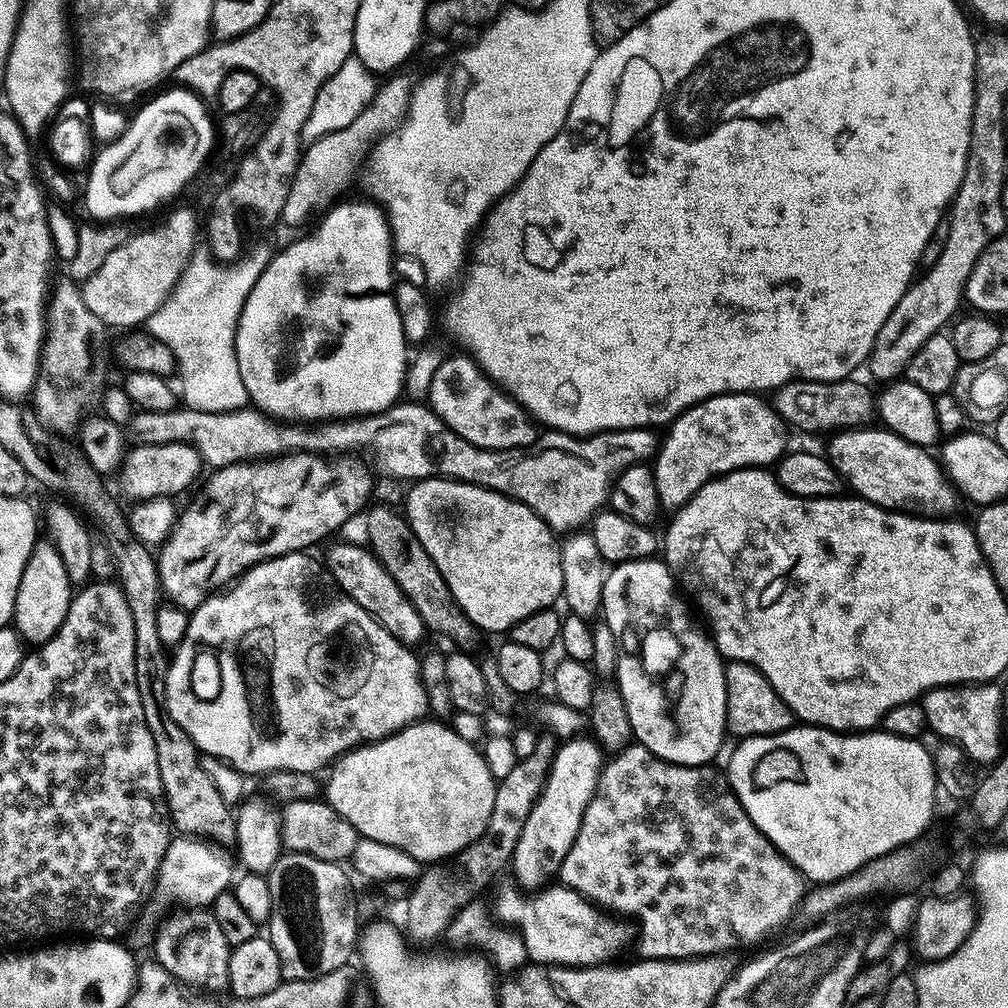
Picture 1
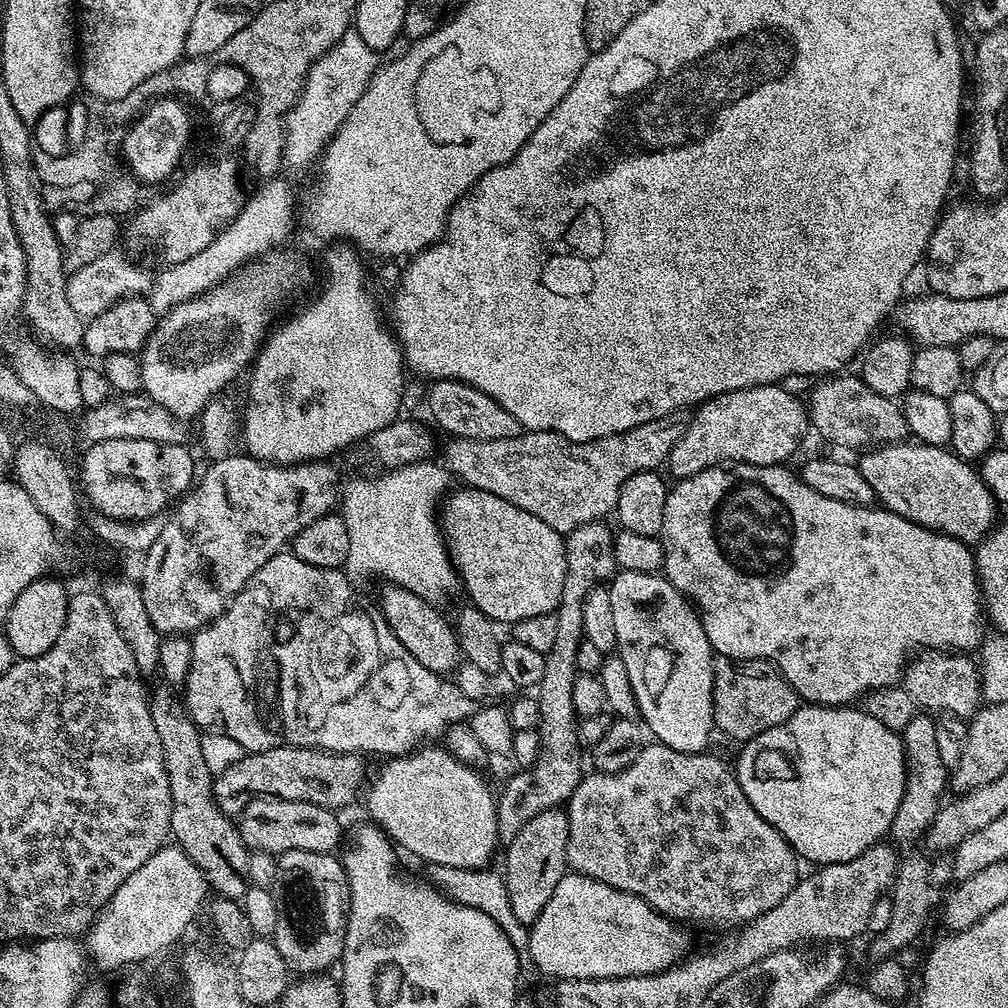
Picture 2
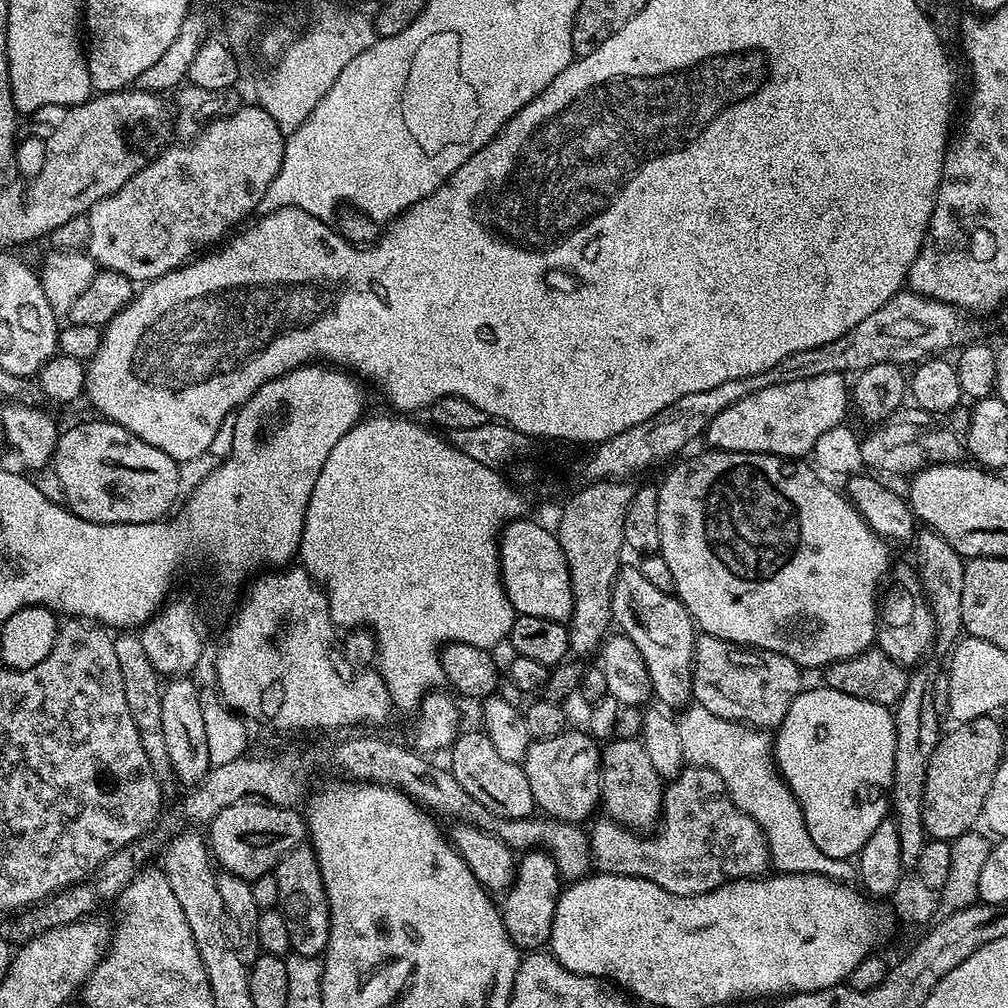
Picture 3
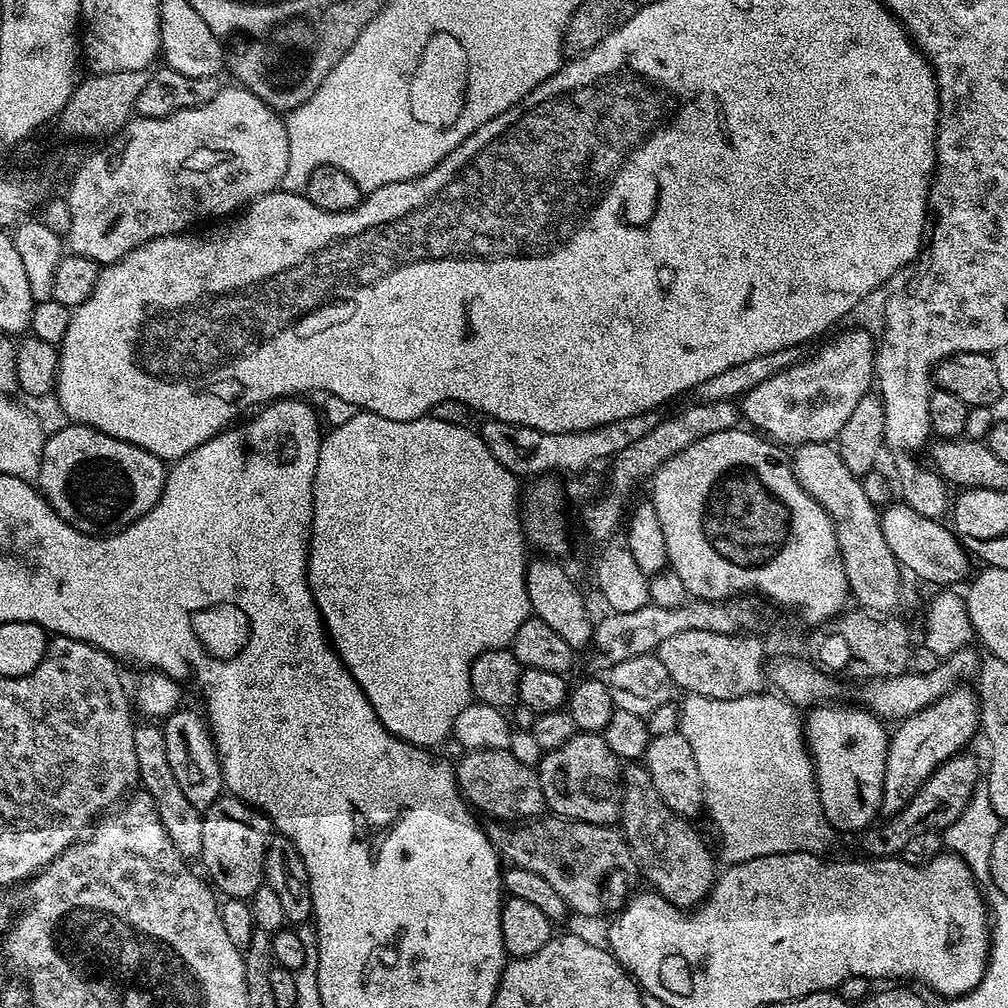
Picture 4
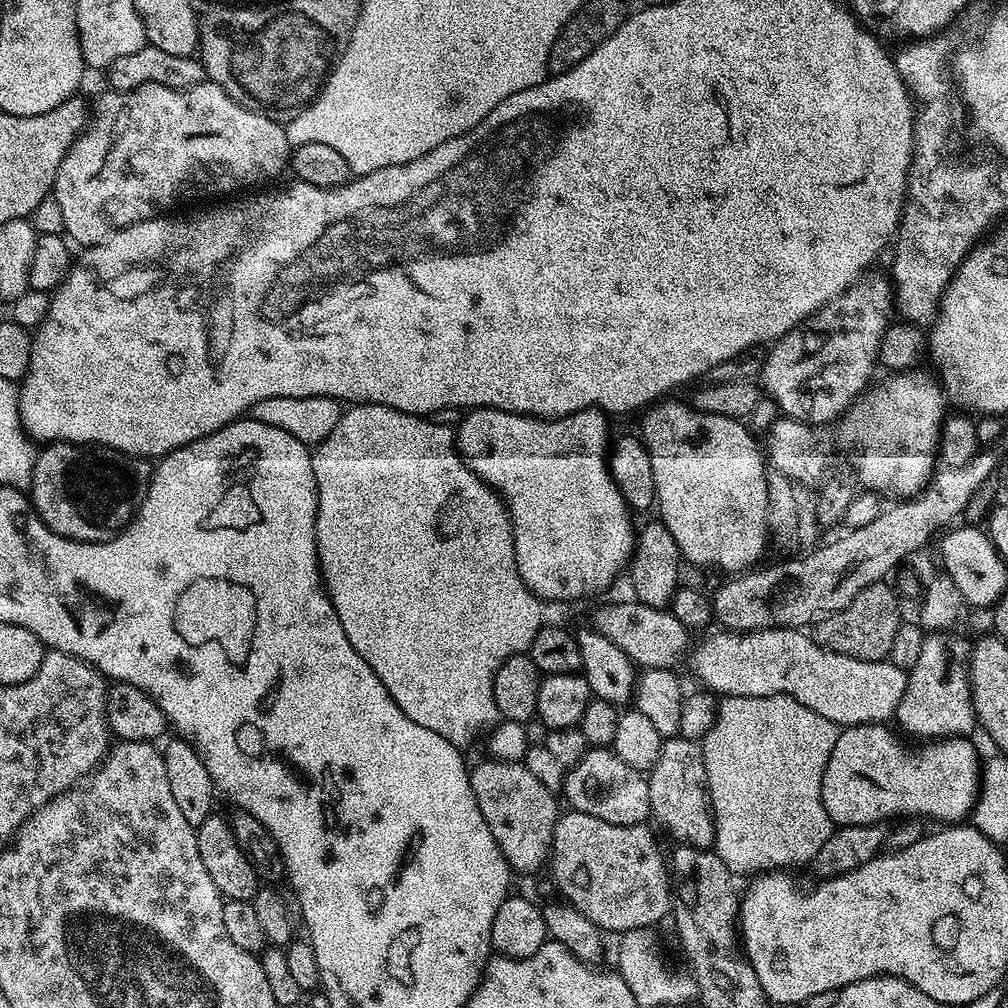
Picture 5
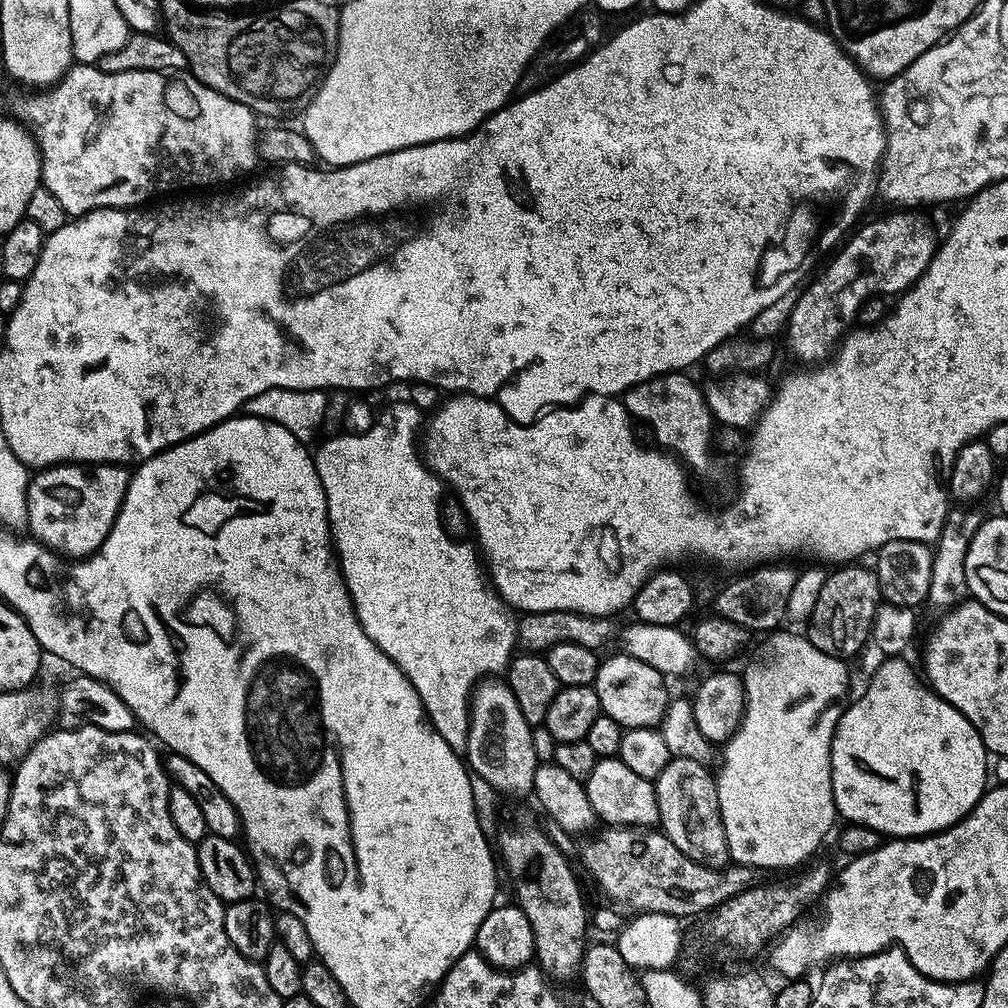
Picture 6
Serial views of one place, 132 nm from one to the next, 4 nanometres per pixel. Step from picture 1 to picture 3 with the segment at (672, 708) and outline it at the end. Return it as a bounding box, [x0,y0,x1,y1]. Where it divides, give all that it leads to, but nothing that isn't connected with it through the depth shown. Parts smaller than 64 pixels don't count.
[612,566,698,709]

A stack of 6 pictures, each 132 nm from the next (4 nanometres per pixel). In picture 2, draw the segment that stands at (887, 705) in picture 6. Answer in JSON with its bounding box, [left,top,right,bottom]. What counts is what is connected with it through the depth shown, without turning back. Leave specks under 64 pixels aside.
[734,703,907,866]

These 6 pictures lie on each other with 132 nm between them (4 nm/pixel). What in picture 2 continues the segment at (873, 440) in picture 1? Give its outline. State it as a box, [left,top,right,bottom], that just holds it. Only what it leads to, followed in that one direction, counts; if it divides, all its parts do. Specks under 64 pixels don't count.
[858,442,998,546]

